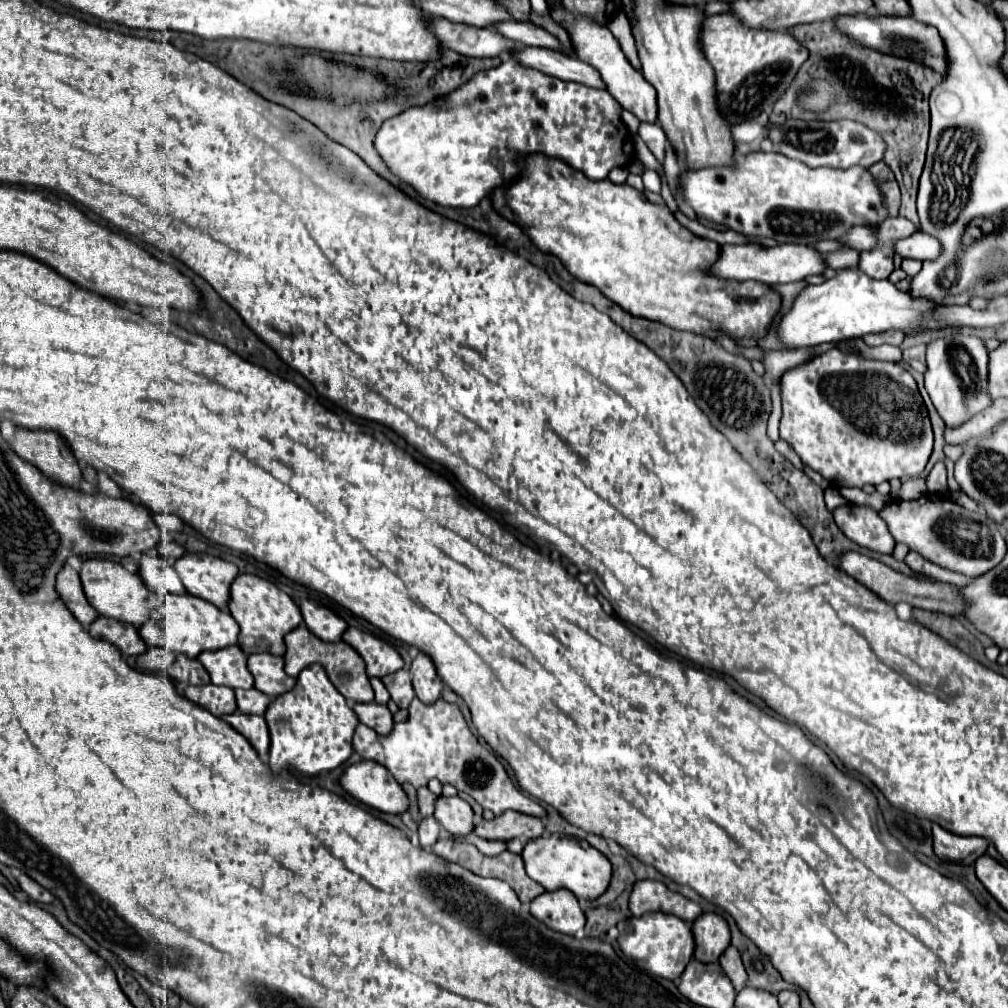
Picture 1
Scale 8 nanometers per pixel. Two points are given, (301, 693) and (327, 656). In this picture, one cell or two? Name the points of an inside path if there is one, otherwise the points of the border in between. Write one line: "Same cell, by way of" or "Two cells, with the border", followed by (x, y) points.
Two cells, with the border (297, 678), (304, 668), (315, 663), (321, 664), (330, 682), (350, 703)

